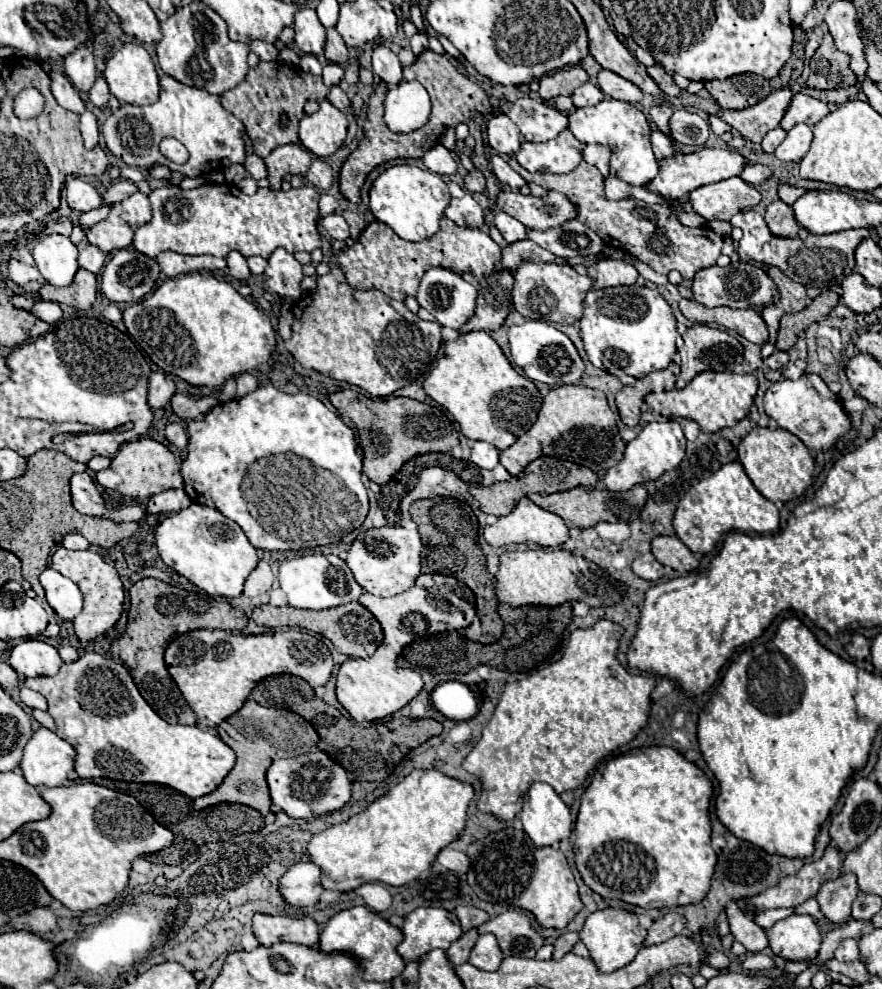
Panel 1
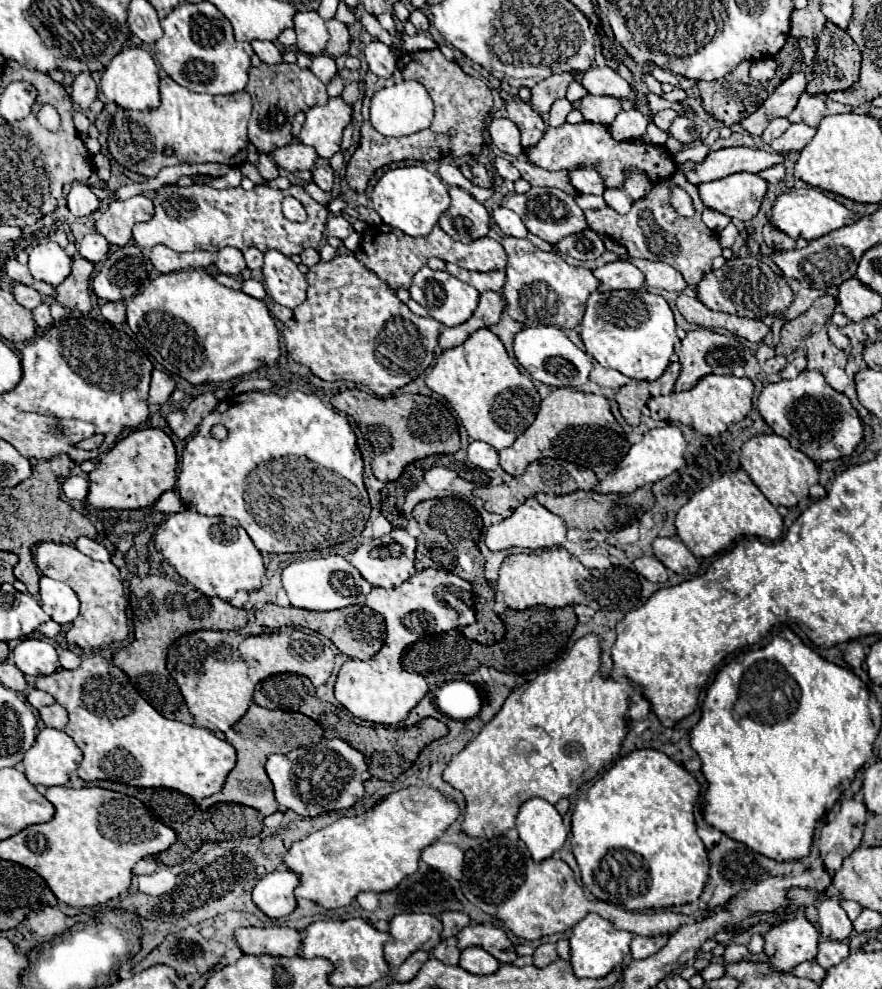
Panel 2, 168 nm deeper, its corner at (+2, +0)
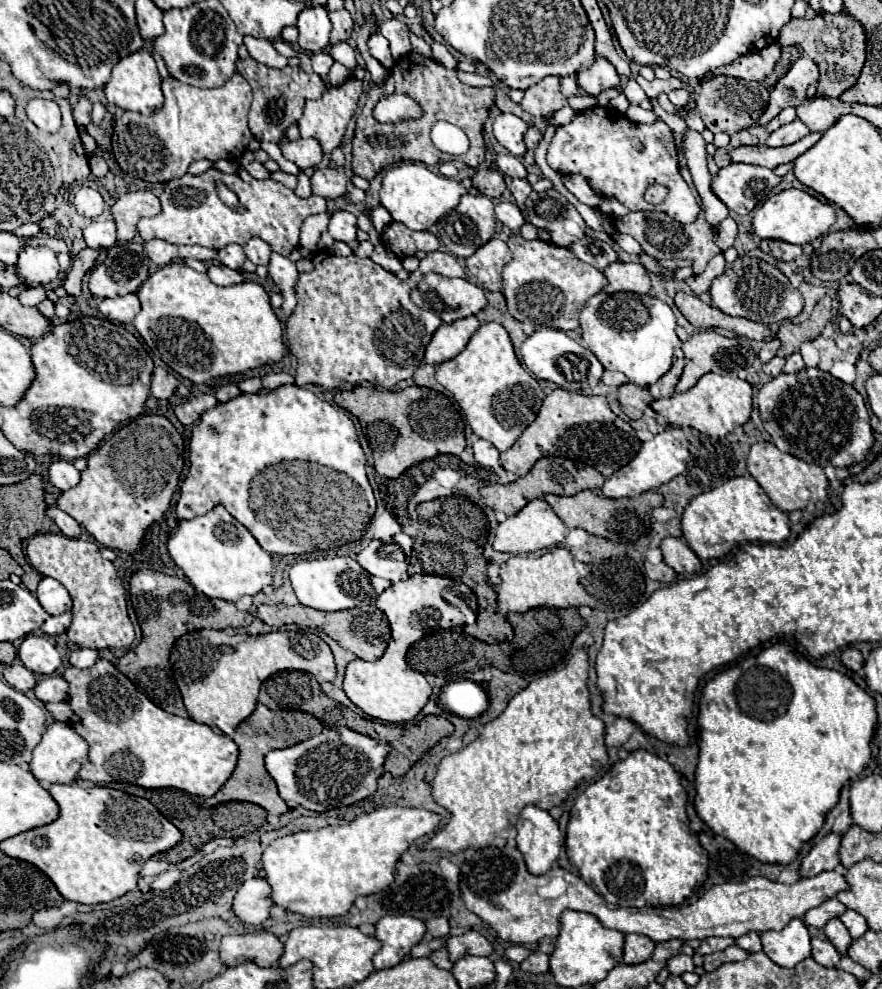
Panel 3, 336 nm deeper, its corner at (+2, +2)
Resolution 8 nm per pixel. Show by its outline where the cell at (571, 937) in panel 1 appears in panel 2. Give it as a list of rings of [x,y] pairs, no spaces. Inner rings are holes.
[[[544,942],[534,952],[534,964],[540,966],[540,968],[552,964],[556,958],[558,958],[558,954],[556,954],[556,944],[554,942]]]

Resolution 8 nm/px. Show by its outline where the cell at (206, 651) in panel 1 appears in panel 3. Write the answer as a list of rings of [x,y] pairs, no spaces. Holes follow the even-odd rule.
[[[194,630],[176,640],[170,654],[170,664],[190,718],[222,730],[230,738],[238,724],[256,710],[260,684],[274,672],[310,672],[320,684],[336,678],[332,650],[314,632],[288,634],[278,630],[264,636],[230,636],[224,630]]]

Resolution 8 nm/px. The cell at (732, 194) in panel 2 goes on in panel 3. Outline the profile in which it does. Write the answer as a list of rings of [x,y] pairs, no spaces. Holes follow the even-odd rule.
[[[732,162],[714,176],[712,190],[714,194],[734,212],[748,214],[762,202],[774,186],[782,182],[780,176],[770,168]]]

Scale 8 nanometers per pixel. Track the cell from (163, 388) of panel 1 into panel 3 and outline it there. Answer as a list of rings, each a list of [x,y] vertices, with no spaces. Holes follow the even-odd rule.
[[[162,366],[154,368],[152,388],[150,388],[152,396],[156,396],[158,400],[166,400],[166,398],[170,398],[176,392],[176,386],[178,386],[178,380],[176,380],[176,376],[172,372],[168,372]]]

